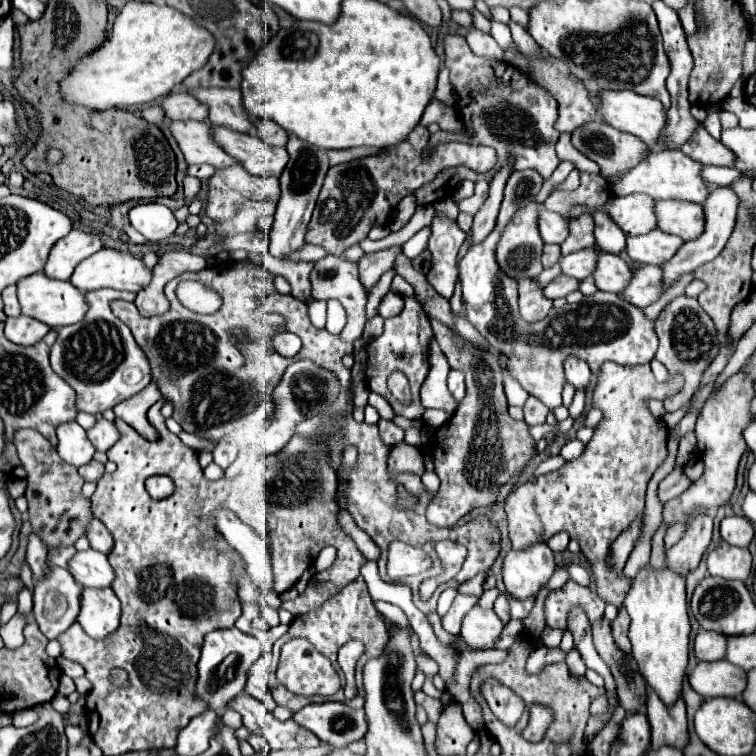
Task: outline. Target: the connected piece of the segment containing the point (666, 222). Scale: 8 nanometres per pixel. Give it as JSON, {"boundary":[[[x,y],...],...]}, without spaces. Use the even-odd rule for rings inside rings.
{"boundary":[[[656,200],[654,212],[658,228],[680,236],[682,240],[694,240],[704,230],[704,212],[700,204],[682,200]]]}

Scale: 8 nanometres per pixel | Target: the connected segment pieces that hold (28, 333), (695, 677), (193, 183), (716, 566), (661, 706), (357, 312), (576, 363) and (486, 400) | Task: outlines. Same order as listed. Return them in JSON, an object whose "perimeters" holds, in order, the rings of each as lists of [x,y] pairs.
{"perimeters":[[[[18,316],[18,318],[8,318],[6,322],[6,338],[14,344],[22,344],[22,346],[32,346],[36,342],[40,342],[50,328],[38,320],[32,320],[28,316]]],[[[728,660],[700,662],[688,674],[690,686],[704,698],[730,696],[738,698],[746,688],[746,672]]],[[[186,176],[186,178],[184,178],[184,196],[186,196],[188,200],[192,200],[198,192],[200,192],[200,180],[196,180],[196,178],[192,178],[192,176]]],[[[722,542],[706,556],[706,566],[712,576],[728,580],[746,580],[752,568],[752,556],[748,548],[738,548]]],[[[648,690],[646,708],[652,728],[652,744],[656,744],[656,748],[662,744],[684,748],[688,742],[684,698],[680,696],[672,706],[666,706],[654,690]]],[[[326,256],[314,262],[310,272],[312,298],[314,300],[338,300],[348,314],[348,328],[354,328],[354,340],[362,336],[366,318],[366,290],[360,284],[358,270],[354,262],[348,262],[340,256]]],[[[568,356],[568,360],[564,360],[564,370],[566,370],[566,378],[570,384],[574,384],[576,388],[588,386],[592,372],[590,372],[586,360],[580,360],[578,356]]],[[[430,318],[430,324],[450,368],[458,368],[466,374],[464,400],[458,404],[450,422],[435,434],[432,460],[440,478],[440,488],[426,511],[430,523],[452,528],[472,508],[494,504],[502,484],[506,484],[508,478],[522,470],[532,458],[534,440],[528,434],[526,422],[516,422],[508,416],[502,370],[496,356],[488,350],[478,350],[472,344],[464,344],[464,348],[458,350],[452,340],[452,330],[446,324],[434,318]]]]}

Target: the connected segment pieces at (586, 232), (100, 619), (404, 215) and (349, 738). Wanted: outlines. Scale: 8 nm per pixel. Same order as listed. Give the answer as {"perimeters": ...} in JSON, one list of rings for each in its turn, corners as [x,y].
{"perimeters":[[[[590,214],[568,220],[568,228],[570,234],[568,238],[562,242],[562,254],[570,254],[570,252],[578,252],[584,248],[594,246],[594,220]]],[[[84,588],[80,596],[78,622],[84,632],[96,640],[108,636],[118,628],[120,620],[120,600],[112,588]]],[[[406,196],[406,198],[402,198],[400,200],[400,204],[398,204],[398,208],[396,208],[396,214],[394,214],[394,230],[398,232],[400,228],[404,228],[406,224],[408,224],[408,220],[412,218],[412,214],[414,214],[414,210],[416,210],[416,204],[414,204],[416,200],[412,198],[412,196]]],[[[344,702],[308,704],[300,712],[296,712],[292,720],[302,728],[314,732],[320,742],[326,742],[332,748],[342,748],[364,738],[368,728],[364,710],[352,710]]]]}

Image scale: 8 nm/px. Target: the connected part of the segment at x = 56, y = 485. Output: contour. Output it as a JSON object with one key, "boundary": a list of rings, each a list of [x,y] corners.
{"boundary":[[[22,428],[14,434],[14,444],[20,456],[20,462],[24,470],[28,472],[28,514],[32,532],[36,532],[50,548],[56,546],[70,546],[80,536],[86,534],[88,520],[92,518],[90,502],[82,496],[82,484],[84,478],[78,474],[78,470],[66,462],[60,460],[58,450],[36,430]]]}

